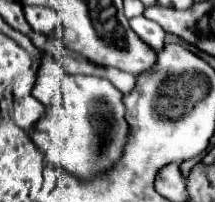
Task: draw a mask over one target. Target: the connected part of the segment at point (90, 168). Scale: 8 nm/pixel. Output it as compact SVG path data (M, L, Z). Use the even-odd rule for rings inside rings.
M74 75L68 79L74 85L86 85L86 119L74 119L80 117L80 113L68 113L64 107L62 111L48 109L48 113L32 127L30 137L50 165L62 167L80 179L92 179L100 171L110 169L122 155L122 147L128 135L122 93L110 81L100 77Z

